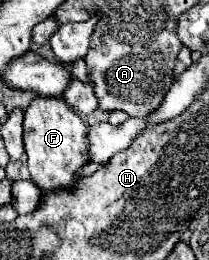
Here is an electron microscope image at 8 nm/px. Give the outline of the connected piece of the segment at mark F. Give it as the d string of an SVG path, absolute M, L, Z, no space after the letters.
M36 95L32 103L24 111L24 147L28 155L28 171L32 175L32 181L44 189L44 191L56 191L62 187L72 187L74 185L74 171L88 161L86 153L86 131L88 127L82 123L82 119L68 107L68 103L62 97L40 97Z

